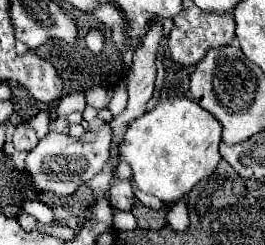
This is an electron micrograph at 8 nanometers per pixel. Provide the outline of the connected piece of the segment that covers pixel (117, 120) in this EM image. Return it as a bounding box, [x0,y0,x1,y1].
[109,19,163,167]

